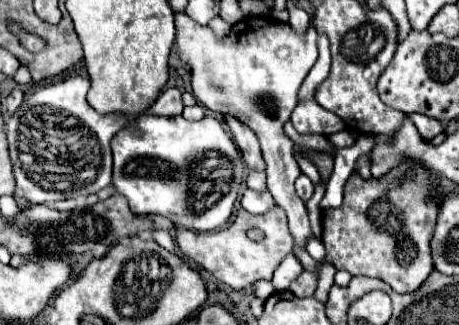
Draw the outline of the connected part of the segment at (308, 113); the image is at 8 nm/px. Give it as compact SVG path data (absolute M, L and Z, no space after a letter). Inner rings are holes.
M322 34L318 38L318 50L320 50L318 62L314 64L314 68L310 70L310 74L306 76L298 90L298 106L292 112L292 126L300 134L312 132L330 136L344 130L346 124L340 118L336 118L336 114L324 110L318 102L314 102L314 90L320 82L324 82L330 70L330 42Z

